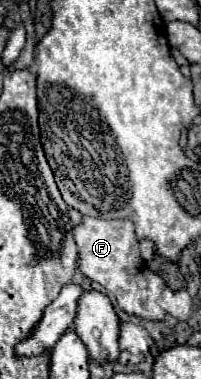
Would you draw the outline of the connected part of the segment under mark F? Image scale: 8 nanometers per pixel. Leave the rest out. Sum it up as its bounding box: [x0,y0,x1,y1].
[72,215,166,319]

